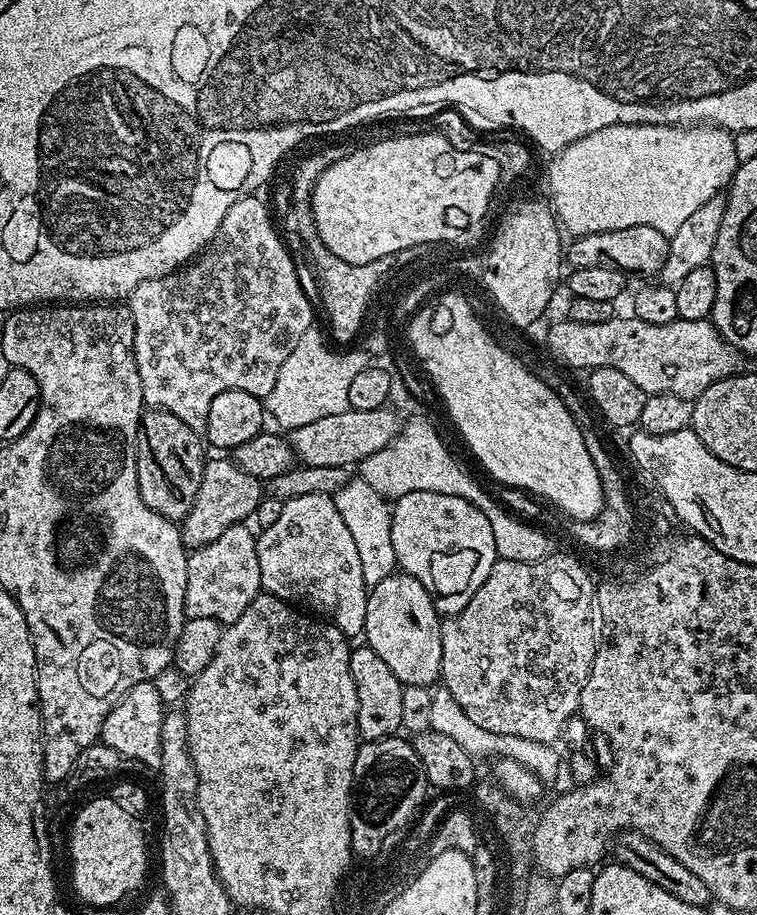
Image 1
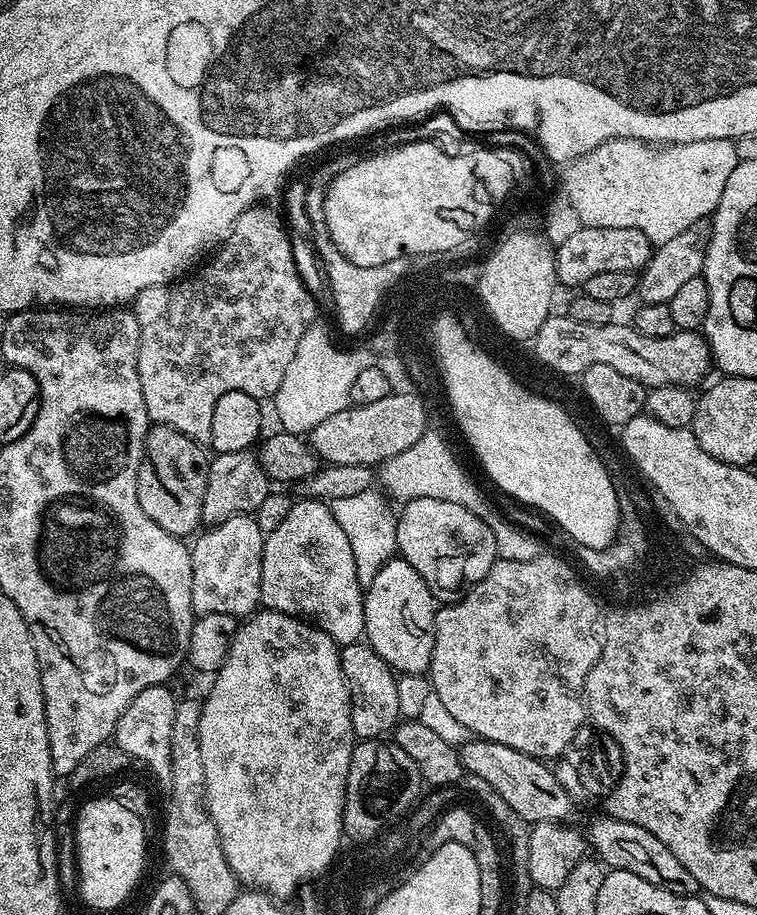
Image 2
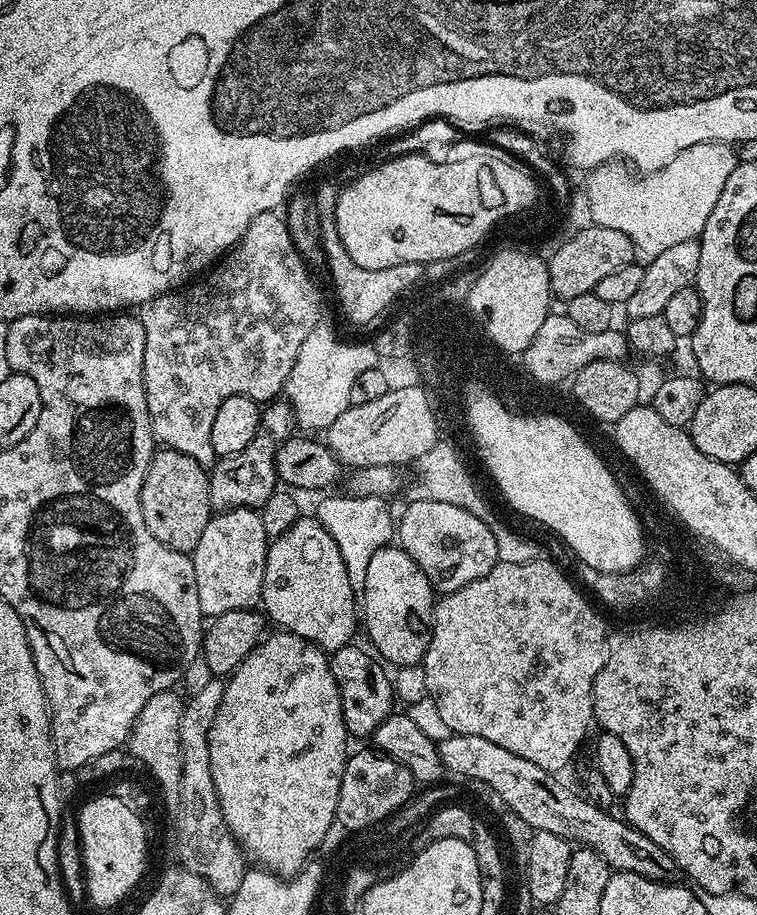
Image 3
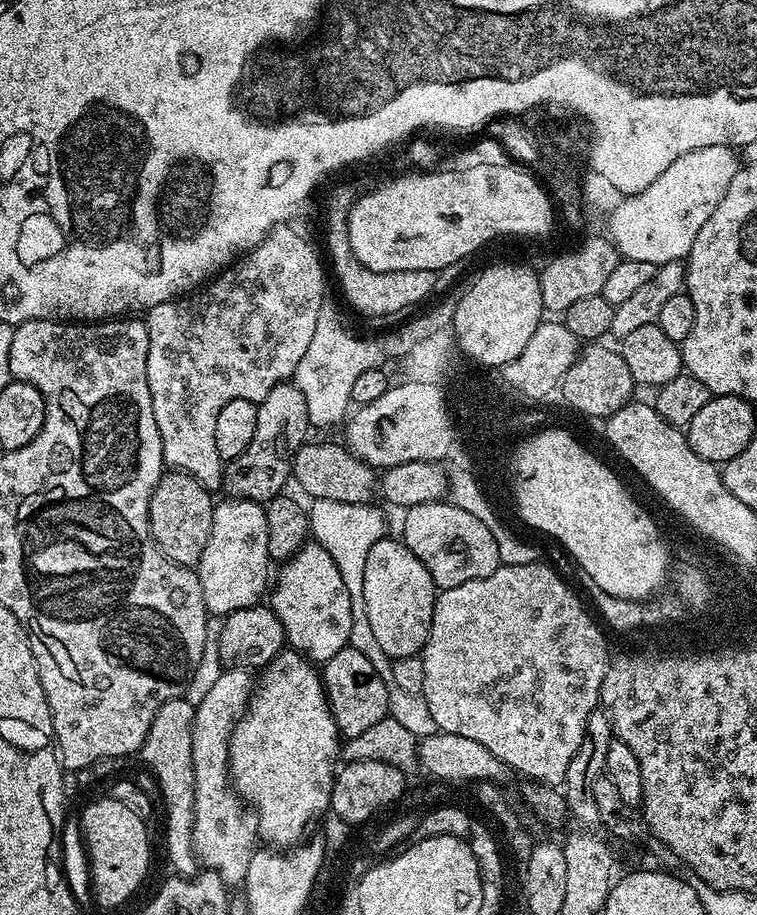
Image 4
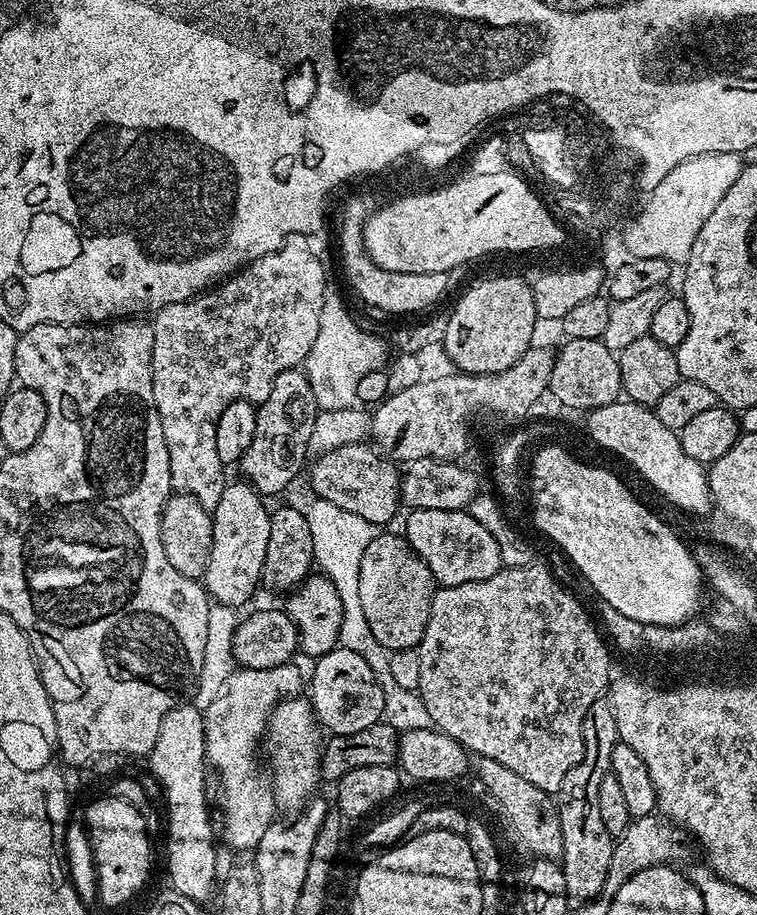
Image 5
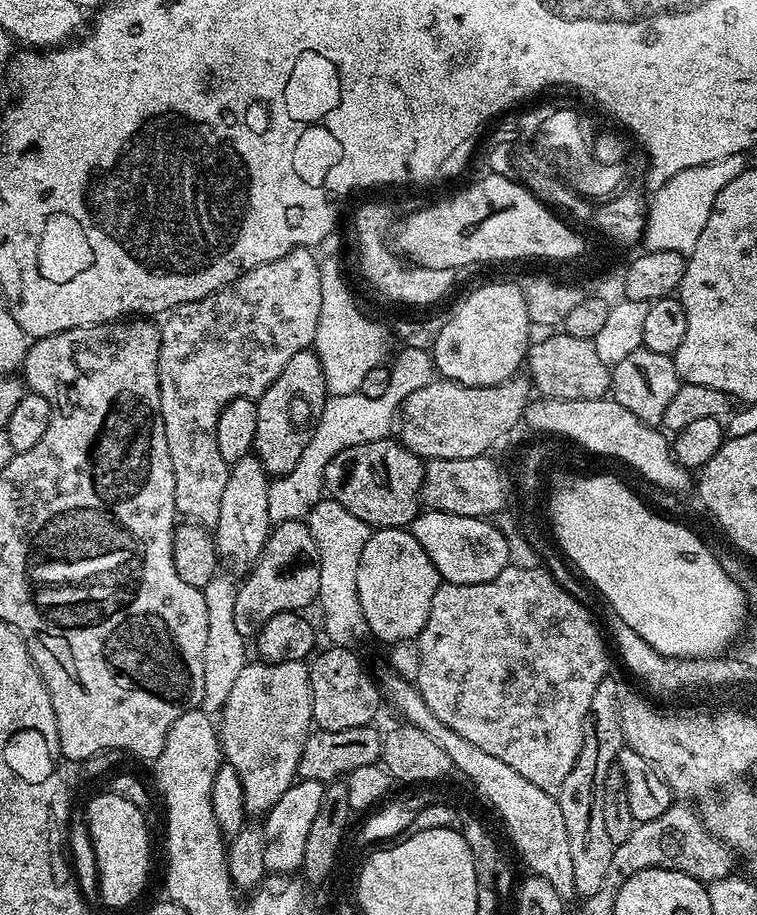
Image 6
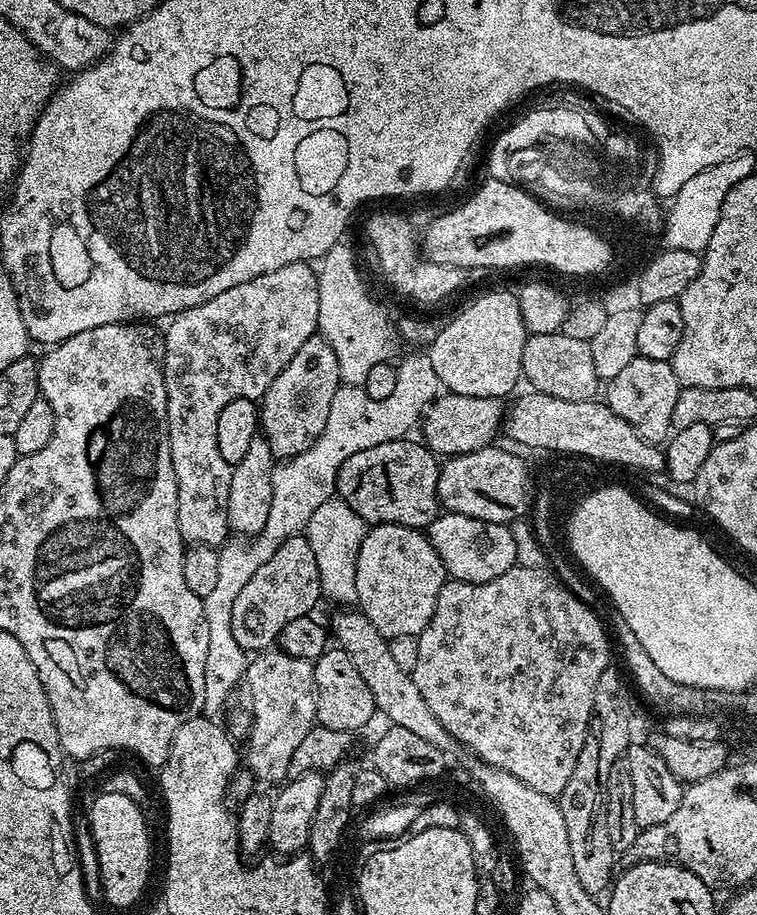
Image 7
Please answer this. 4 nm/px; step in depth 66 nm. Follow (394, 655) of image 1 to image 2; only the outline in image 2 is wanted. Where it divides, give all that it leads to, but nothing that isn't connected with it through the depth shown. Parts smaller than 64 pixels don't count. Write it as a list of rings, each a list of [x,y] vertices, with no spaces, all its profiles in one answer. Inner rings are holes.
[[[387,560],[364,588],[364,634],[366,643],[389,664],[393,672],[406,676],[427,673],[434,654],[438,601],[430,586],[410,562]]]

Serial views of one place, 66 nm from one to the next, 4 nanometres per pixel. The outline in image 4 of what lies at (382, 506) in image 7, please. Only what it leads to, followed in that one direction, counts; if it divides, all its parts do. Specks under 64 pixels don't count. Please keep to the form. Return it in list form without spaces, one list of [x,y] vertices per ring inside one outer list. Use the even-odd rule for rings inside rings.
[[[305,442],[292,454],[291,479],[312,500],[330,502],[354,502],[355,504],[373,503],[378,492],[378,472],[364,460],[349,452],[343,443],[312,444]]]

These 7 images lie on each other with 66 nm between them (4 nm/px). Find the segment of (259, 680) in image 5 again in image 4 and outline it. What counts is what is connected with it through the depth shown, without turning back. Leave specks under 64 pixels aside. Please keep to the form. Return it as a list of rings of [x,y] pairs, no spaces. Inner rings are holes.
[[[225,668],[218,682],[195,704],[194,726],[190,738],[190,758],[194,762],[194,822],[192,849],[207,871],[217,872],[225,886],[243,885],[250,858],[258,851],[258,820],[236,795],[228,774],[228,743],[236,723],[254,688],[254,676],[243,668]]]

